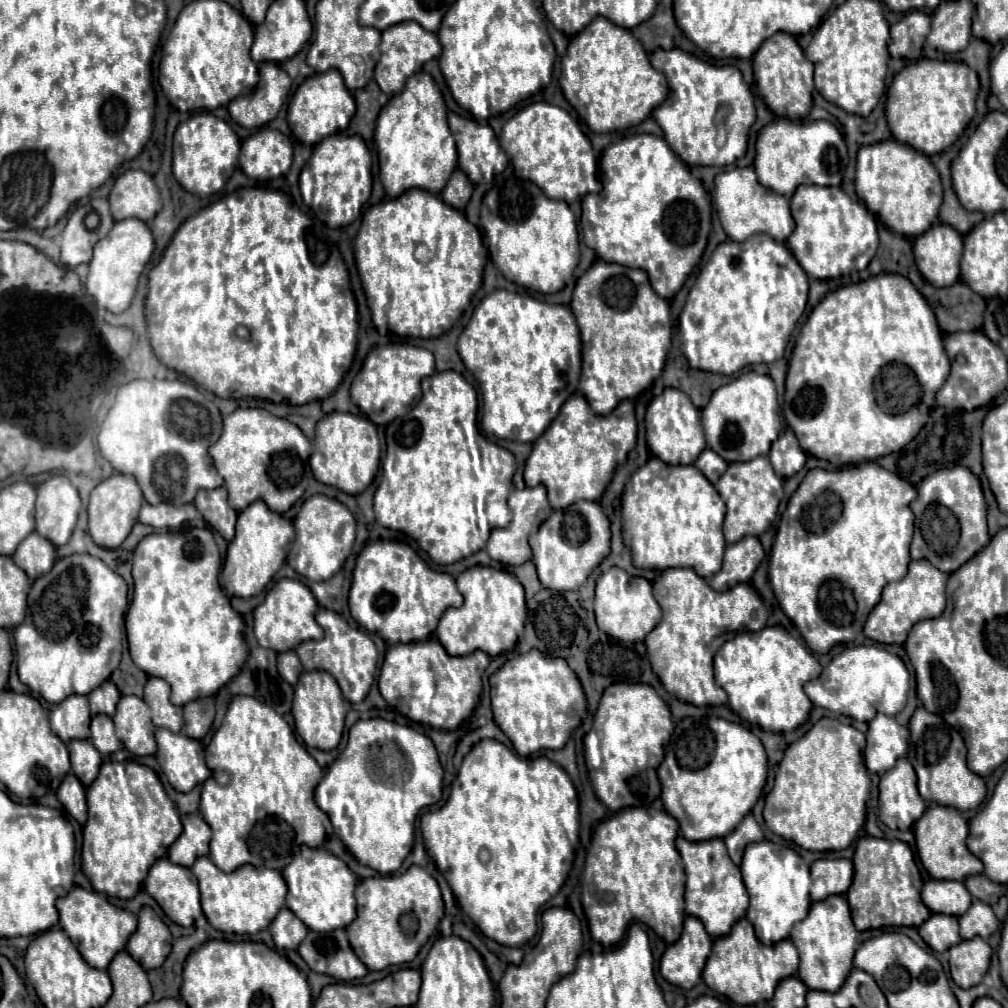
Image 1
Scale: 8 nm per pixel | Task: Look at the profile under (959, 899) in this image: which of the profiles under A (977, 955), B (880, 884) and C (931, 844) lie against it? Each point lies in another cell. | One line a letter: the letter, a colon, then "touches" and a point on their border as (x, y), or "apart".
A: apart
B: touches (922, 901)
C: touches (947, 879)

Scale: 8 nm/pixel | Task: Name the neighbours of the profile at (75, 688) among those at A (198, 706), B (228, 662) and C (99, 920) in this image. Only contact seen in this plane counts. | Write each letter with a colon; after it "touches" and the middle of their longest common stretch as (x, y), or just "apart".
A: apart
B: touches (124, 621)
C: apart

